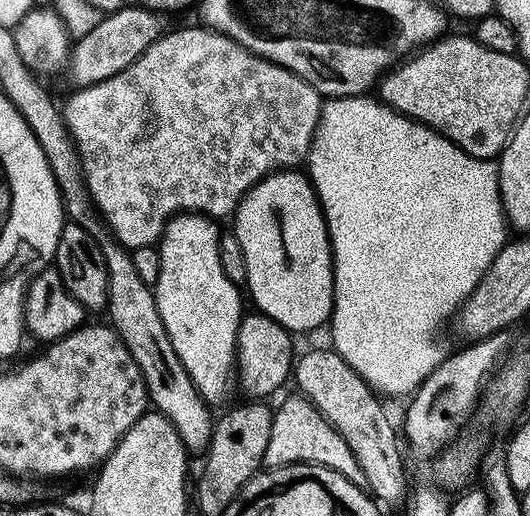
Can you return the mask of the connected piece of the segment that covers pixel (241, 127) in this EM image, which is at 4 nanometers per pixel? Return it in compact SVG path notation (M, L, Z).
M205 26L182 27L179 31L171 30L169 33L157 39L148 50L128 69L116 73L116 77L108 77L91 87L80 87L73 92L74 96L61 108L62 120L66 123L67 133L78 151L79 161L82 167L82 178L86 182L86 191L102 223L109 228L118 242L127 249L136 247L155 246L162 238L162 230L175 215L193 213L204 215L215 221L233 216L238 202L265 175L272 171L284 171L298 169L303 166L304 160L310 154L312 137L316 133L316 125L320 121L323 96L319 95L308 81L296 77L288 69L280 65L270 63L264 57L244 49L236 41L232 41L227 35L221 35L218 31L212 31Z

